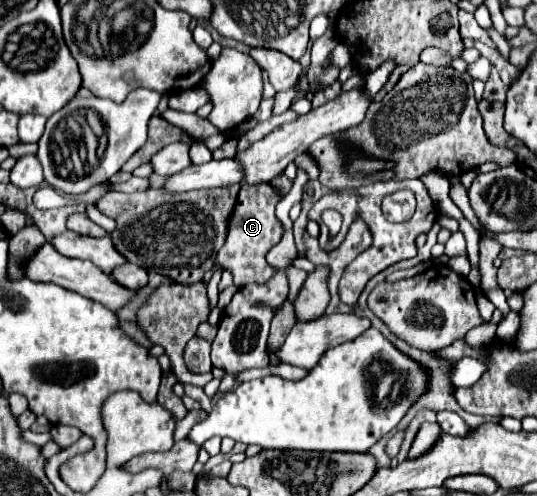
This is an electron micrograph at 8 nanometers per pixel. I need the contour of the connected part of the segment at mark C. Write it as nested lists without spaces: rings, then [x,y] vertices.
[[[270,183],[242,185],[240,189],[238,203],[230,219],[226,243],[218,253],[218,263],[234,275],[236,287],[244,287],[248,283],[266,283],[272,277],[272,267],[266,261],[266,253],[270,251],[270,247],[280,243],[284,233],[282,223],[274,215],[278,201],[280,201],[280,195]]]

